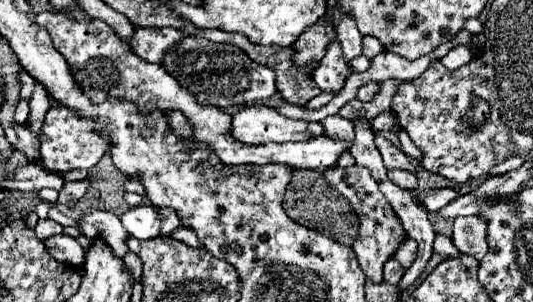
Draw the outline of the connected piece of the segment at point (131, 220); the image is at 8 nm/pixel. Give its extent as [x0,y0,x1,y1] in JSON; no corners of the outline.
[121,205,161,239]

